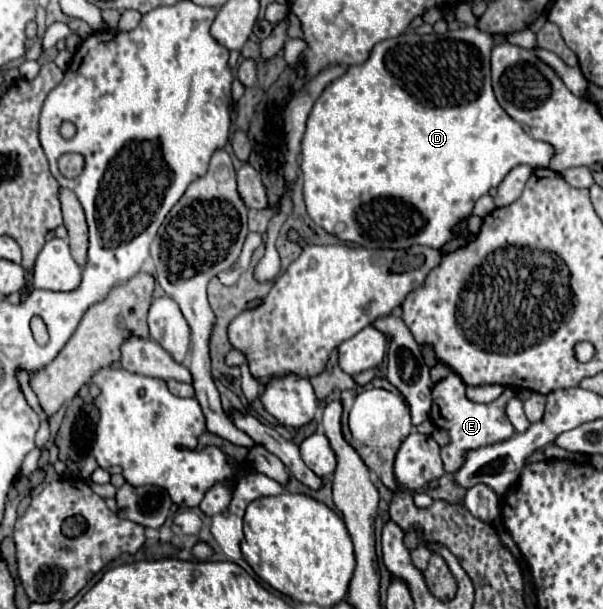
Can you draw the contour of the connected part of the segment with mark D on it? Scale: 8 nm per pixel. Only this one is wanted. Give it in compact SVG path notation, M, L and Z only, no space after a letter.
M466 25L464 29L448 31L444 35L430 33L430 35L418 35L418 33L406 33L398 35L394 39L386 39L376 43L376 47L370 51L368 59L360 65L350 65L342 77L332 81L322 95L316 99L308 121L306 121L306 133L302 137L302 151L300 151L300 171L304 179L304 201L310 219L326 229L330 235L336 235L342 241L356 243L360 247L380 247L380 249L408 249L412 245L428 245L434 249L440 249L446 241L450 241L454 235L450 229L462 219L468 217L468 231L476 233L482 225L480 217L472 217L472 207L478 197L486 195L488 189L498 187L500 181L508 175L508 171L516 165L530 165L530 167L548 167L552 157L552 147L548 143L532 139L520 123L516 123L496 101L490 85L490 51L492 51L492 35L480 31L476 25Z

